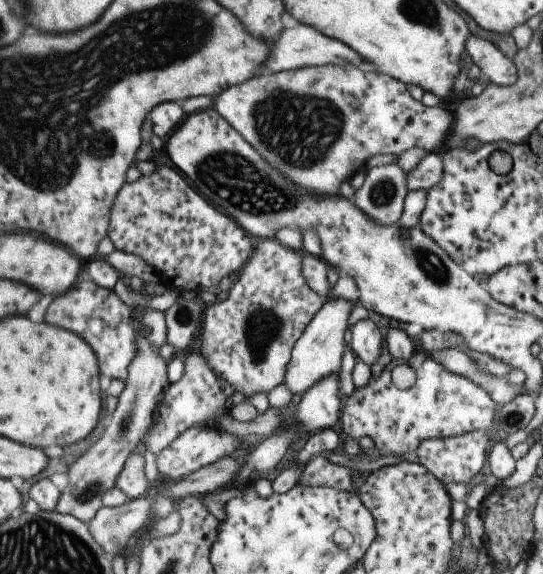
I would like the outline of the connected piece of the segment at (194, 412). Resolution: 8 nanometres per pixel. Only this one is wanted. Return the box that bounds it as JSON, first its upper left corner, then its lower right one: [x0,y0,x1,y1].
[132,351,287,456]

